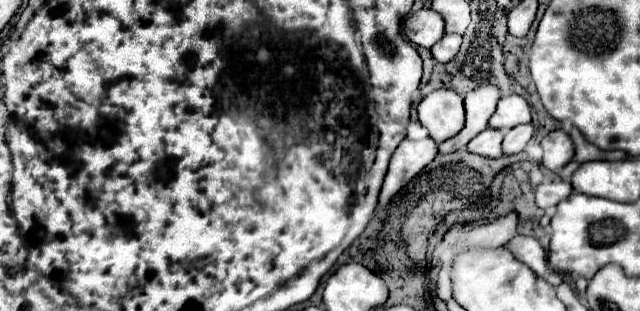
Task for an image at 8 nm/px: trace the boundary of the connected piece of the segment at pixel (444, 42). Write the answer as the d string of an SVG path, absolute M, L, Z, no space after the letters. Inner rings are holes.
M443 35L443 39L431 47L431 53L439 63L449 63L457 55L459 47L461 47L461 35Z

